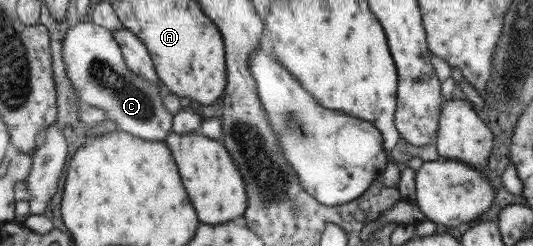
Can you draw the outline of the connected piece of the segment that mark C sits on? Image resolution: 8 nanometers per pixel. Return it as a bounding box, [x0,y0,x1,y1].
[63,20,175,141]

